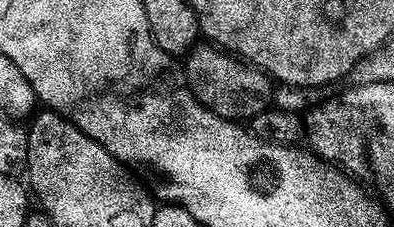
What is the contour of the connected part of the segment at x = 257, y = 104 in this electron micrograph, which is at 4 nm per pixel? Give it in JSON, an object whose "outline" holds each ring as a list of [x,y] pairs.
{"outline":[[[208,42],[198,43],[189,49],[183,60],[185,81],[195,98],[215,114],[228,120],[248,122],[255,114],[270,107],[274,85],[260,68],[245,63],[231,52],[226,52]]]}

